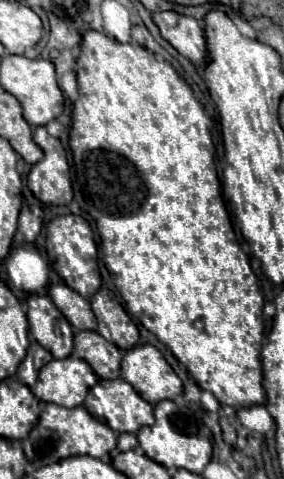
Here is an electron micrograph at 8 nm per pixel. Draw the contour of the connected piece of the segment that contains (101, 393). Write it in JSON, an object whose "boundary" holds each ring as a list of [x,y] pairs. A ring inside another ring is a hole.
{"boundary":[[[121,378],[98,382],[89,390],[83,405],[91,415],[107,422],[107,426],[119,434],[135,434],[139,428],[155,422],[153,406]]]}

